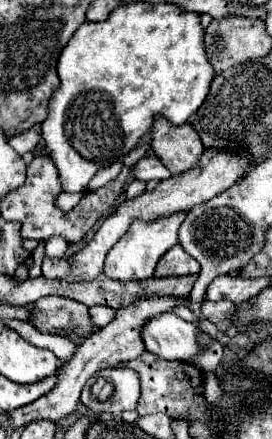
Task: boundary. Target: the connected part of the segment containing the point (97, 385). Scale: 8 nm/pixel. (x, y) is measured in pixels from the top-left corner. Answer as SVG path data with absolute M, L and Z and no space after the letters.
M105 368L85 382L81 404L95 414L117 416L123 410L135 410L139 396L137 372L129 368Z

